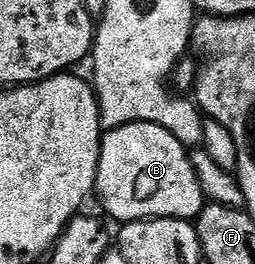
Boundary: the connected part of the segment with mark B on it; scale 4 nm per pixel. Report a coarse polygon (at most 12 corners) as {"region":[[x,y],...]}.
{"region":[[154,123],[103,134],[95,192],[116,223],[192,221],[189,150]]}

